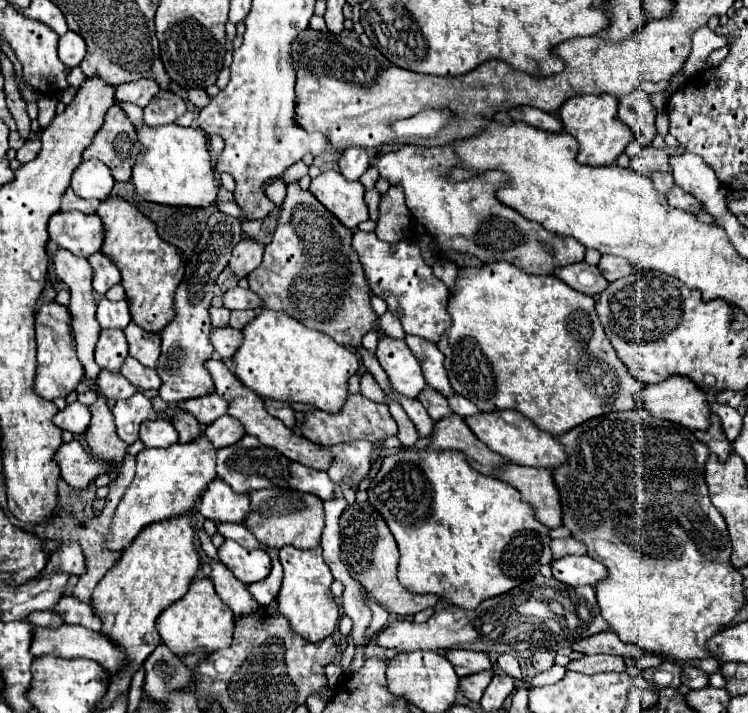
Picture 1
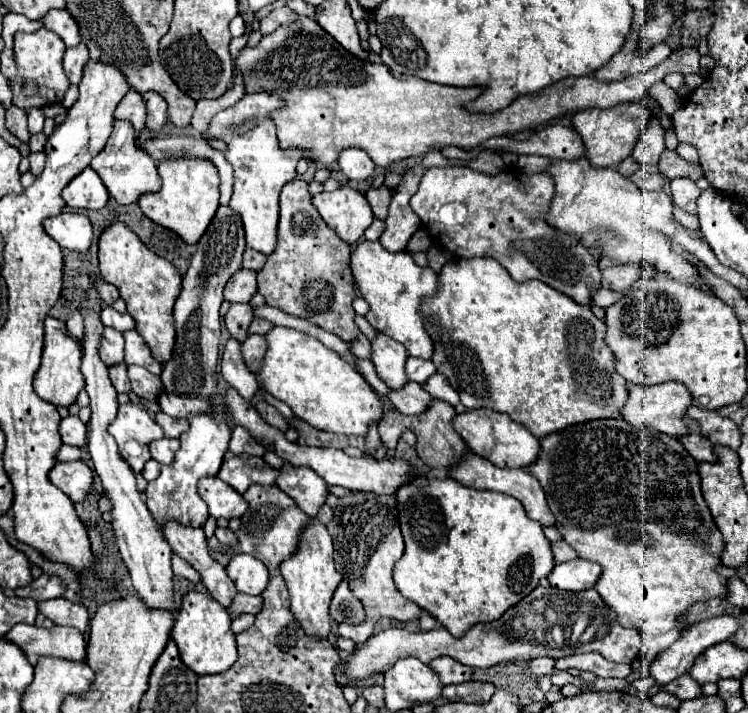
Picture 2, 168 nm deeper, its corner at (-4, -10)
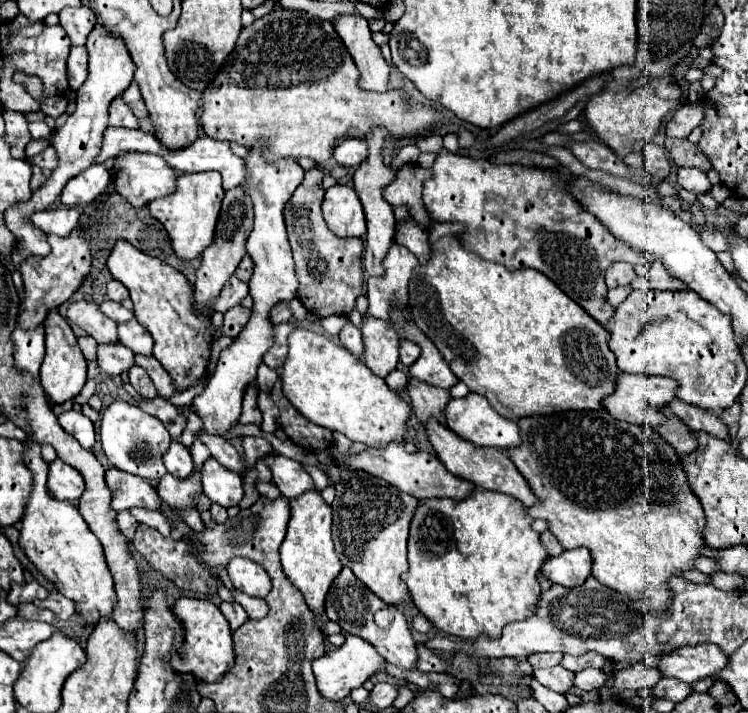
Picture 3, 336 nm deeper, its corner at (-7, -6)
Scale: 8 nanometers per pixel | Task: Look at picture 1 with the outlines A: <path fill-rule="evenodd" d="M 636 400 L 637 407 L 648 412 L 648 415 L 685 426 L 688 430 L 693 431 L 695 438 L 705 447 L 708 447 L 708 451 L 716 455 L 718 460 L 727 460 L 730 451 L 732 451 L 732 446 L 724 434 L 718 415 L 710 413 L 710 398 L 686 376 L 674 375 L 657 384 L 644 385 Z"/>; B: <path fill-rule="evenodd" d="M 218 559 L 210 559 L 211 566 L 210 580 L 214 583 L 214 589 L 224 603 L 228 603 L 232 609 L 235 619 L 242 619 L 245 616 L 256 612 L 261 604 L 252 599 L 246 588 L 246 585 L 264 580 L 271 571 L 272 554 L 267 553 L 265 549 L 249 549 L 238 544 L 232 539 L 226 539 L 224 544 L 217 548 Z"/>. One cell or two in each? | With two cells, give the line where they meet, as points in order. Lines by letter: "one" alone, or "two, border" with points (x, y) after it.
A: two, border (711, 413), (708, 418), (708, 426), (702, 430), (693, 431)
B: two, border (218, 560), (232, 573), (246, 584)

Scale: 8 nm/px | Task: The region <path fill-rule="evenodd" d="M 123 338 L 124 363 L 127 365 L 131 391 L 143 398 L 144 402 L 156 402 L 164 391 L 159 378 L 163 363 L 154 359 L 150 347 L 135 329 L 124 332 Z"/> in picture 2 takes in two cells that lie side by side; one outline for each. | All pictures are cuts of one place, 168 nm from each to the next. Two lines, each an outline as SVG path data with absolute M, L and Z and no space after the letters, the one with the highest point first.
M133 329L124 332L123 338L125 341L124 363L126 365L142 366L148 372L159 376L163 368L163 363L154 359L150 347L142 339L142 336Z
M127 365L127 375L131 385L131 391L143 398L144 402L156 402L164 391L159 376L148 372L138 365Z

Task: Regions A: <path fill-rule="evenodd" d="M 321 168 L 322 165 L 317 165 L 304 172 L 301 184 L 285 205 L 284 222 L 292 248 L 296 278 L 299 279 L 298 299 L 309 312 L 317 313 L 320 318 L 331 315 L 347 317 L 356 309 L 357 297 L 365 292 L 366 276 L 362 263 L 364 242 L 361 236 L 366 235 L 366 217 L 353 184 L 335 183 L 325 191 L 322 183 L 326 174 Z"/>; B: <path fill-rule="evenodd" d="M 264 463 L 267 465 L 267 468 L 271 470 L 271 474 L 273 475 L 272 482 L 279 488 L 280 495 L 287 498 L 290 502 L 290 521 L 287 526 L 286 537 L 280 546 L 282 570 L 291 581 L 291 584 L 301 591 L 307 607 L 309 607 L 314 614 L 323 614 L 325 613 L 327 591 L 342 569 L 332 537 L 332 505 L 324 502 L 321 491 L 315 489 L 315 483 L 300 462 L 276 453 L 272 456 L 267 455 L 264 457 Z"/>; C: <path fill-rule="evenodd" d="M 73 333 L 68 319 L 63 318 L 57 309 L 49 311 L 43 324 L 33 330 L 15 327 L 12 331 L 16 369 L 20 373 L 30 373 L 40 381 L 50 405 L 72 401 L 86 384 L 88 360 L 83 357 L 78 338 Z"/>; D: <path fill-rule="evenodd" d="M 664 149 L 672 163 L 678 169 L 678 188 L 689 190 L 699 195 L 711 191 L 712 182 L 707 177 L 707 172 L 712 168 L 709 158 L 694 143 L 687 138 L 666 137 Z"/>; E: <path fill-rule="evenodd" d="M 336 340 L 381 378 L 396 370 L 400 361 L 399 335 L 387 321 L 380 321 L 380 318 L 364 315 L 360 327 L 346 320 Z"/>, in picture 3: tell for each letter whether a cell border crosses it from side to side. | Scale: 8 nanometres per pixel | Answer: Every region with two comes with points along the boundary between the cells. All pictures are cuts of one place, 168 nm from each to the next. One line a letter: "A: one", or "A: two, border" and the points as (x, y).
A: two, border (325, 191), (321, 202), (321, 213), (326, 225), (339, 237), (360, 237)
B: two, border (314, 489), (309, 489), (288, 500)
C: two, border (42, 325), (45, 351), (39, 366), (38, 378)
D: two, border (677, 168), (679, 166), (691, 166), (705, 173)
E: two, border (360, 327), (363, 345), (362, 358)

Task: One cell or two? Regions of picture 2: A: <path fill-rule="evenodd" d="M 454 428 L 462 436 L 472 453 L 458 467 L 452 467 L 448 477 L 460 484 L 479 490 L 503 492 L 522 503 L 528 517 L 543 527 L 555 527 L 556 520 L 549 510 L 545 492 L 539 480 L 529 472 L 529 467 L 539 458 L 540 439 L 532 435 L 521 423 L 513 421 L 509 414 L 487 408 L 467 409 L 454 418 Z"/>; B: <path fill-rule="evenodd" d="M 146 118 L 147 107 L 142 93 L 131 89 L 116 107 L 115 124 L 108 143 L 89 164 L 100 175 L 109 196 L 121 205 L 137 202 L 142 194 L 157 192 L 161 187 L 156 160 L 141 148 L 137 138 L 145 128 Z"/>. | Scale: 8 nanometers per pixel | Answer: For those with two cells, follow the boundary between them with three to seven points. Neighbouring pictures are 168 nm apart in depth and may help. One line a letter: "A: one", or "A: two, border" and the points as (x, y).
A: two, border (472, 453), (481, 455), (499, 467), (523, 467), (528, 469)
B: two, border (115, 121), (117, 119), (126, 120), (137, 133)

